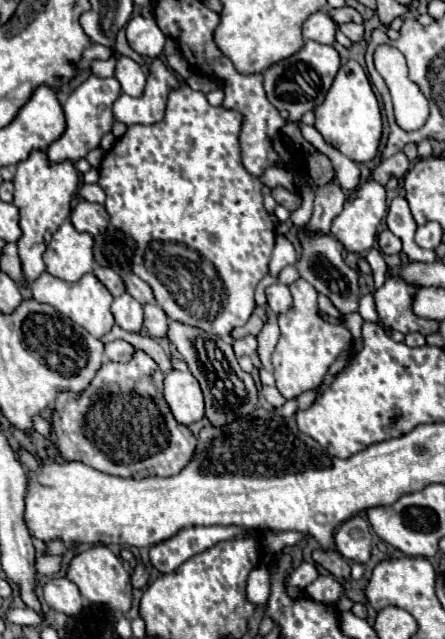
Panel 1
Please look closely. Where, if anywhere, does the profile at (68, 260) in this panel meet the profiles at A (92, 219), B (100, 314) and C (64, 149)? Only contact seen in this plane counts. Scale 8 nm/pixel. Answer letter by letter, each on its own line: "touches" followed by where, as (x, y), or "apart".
A: touches (79, 231)
B: touches (65, 279)
C: apart

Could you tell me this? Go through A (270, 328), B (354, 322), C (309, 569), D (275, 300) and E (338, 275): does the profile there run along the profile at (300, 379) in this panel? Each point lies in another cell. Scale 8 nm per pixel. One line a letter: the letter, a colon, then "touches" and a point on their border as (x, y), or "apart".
A: touches (275, 344)
B: touches (336, 324)
C: apart
D: touches (291, 302)
E: touches (310, 283)

